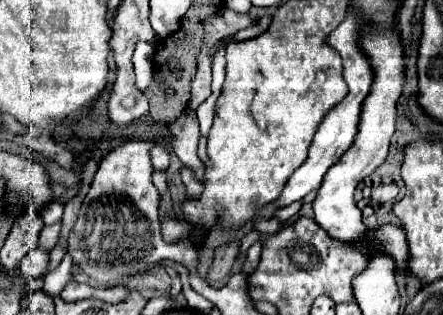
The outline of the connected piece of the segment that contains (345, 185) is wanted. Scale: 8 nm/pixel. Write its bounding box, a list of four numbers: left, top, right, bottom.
[313,31,405,241]

